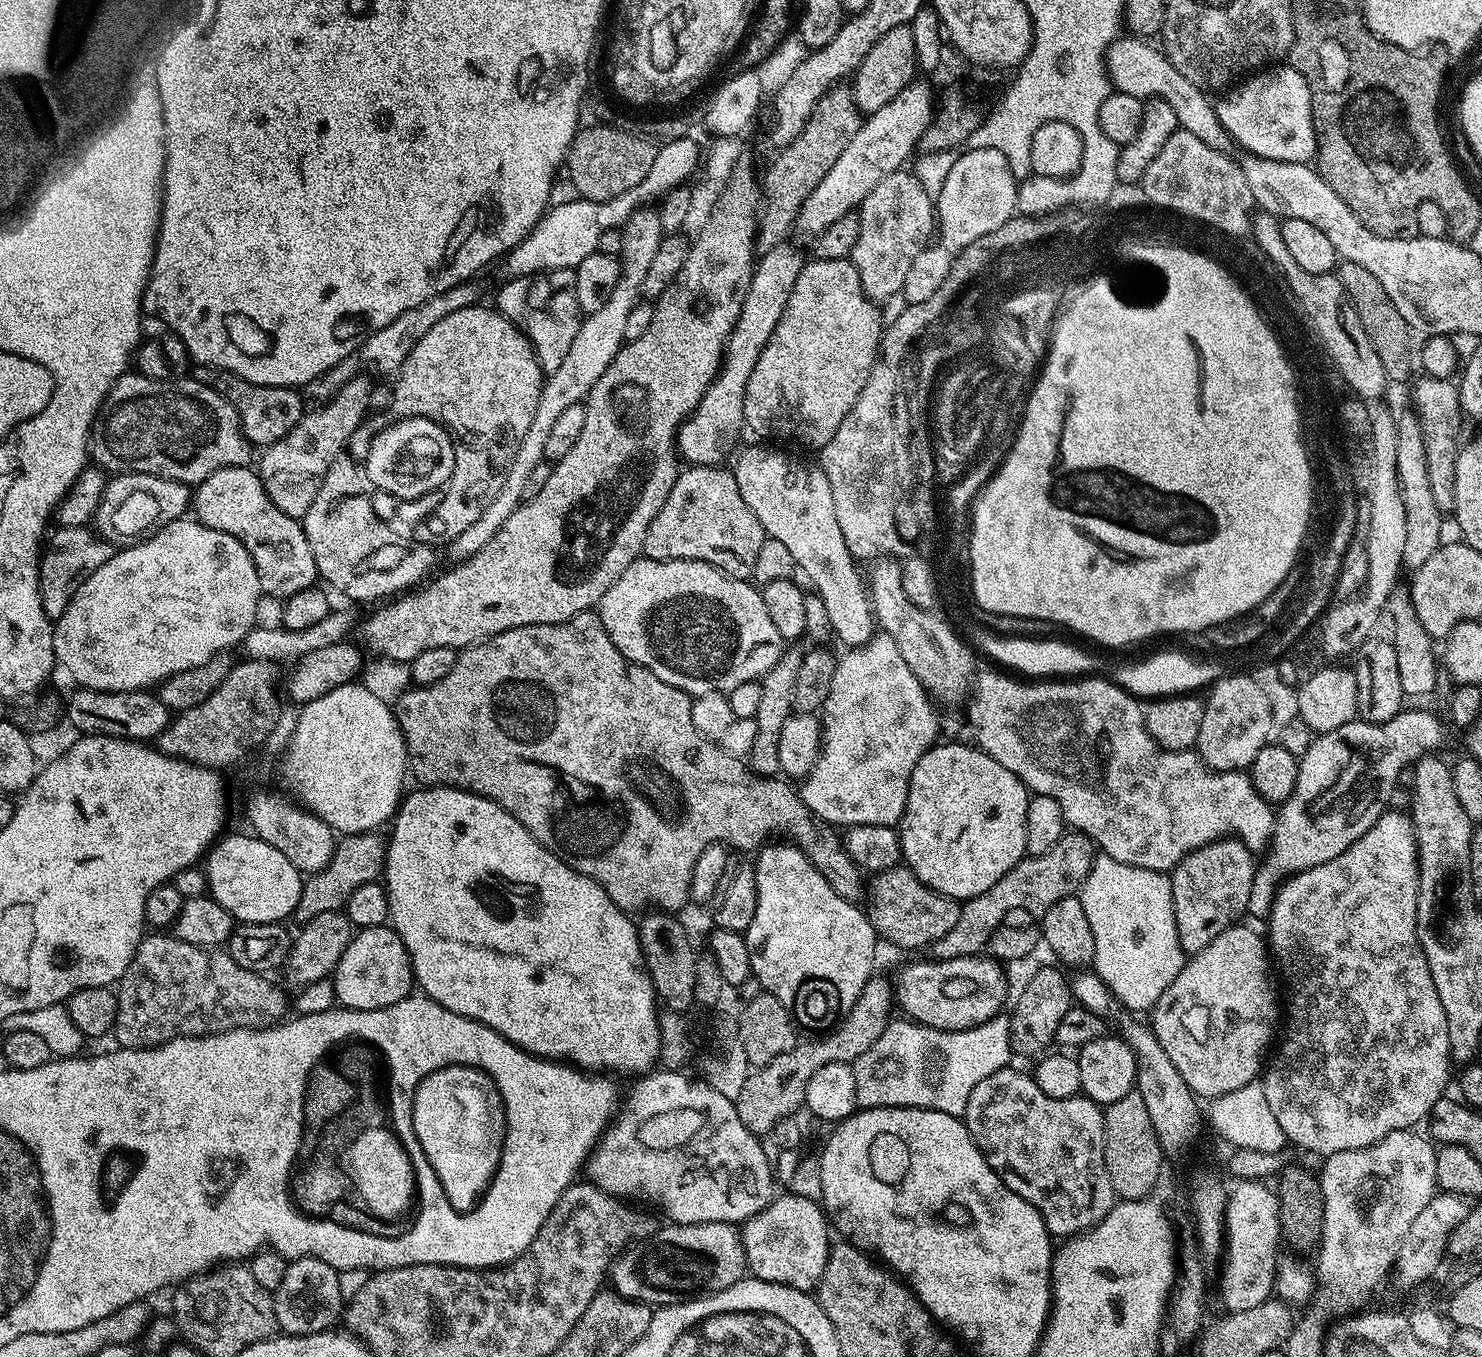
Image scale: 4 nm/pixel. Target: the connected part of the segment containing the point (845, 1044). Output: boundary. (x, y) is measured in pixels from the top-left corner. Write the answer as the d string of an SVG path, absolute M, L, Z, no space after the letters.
M874 974L866 982L858 1002L845 1014L839 1025L808 1041L798 1042L786 1054L778 1054L774 1062L757 1067L749 1071L742 1086L741 1093L734 1101L738 1110L738 1118L755 1136L764 1138L771 1133L778 1122L795 1117L796 1111L804 1108L806 1086L810 1086L810 1078L814 1070L822 1066L830 1066L830 1062L851 1064L852 1061L862 1058L878 1037L882 1030L886 1030L890 1017L894 1012L894 984L880 974Z

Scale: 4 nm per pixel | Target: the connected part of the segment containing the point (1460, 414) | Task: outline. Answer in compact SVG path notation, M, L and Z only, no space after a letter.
M1427 374L1421 377L1411 385L1414 411L1422 426L1422 442L1426 442L1426 471L1430 474L1434 502L1438 502L1441 513L1448 514L1454 509L1454 474L1462 447L1460 427L1466 424L1466 417L1460 405L1460 389L1451 379L1439 380Z

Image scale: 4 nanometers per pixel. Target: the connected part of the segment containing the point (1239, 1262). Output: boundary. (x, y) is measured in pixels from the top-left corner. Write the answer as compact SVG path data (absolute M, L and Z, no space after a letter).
M1237 1179L1236 1185L1227 1189L1228 1205L1224 1211L1224 1255L1220 1272L1220 1300L1228 1312L1250 1310L1262 1306L1273 1295L1276 1285L1276 1267L1282 1252L1280 1235L1280 1203L1275 1191L1264 1180Z

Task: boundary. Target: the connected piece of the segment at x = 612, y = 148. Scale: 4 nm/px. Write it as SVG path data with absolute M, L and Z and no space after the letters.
M584 132L579 139L572 139L572 144L568 148L566 176L577 187L580 198L606 202L618 194L626 194L626 190L638 186L638 182L642 182L642 178L650 174L650 166L654 166L656 150L657 145L640 136L632 139L618 132Z

